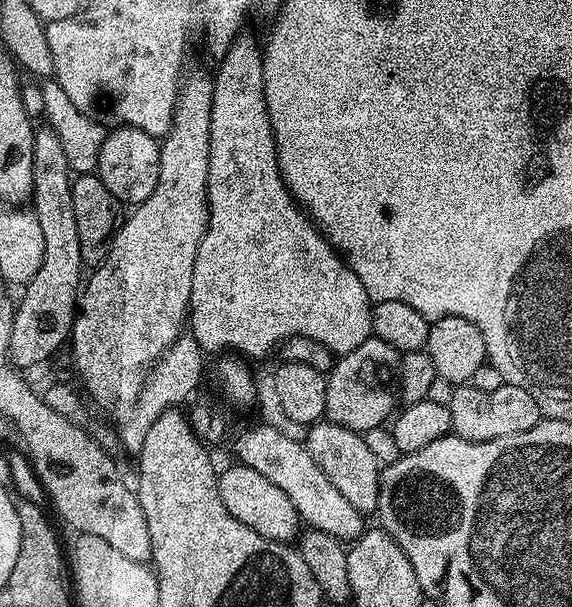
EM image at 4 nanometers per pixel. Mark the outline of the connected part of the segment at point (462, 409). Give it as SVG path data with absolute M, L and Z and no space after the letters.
M470 384L454 387L451 399L446 399L446 406L451 413L451 430L460 438L471 442L497 440L517 432L525 432L541 421L537 400L525 388L503 385L497 392L481 392L481 388Z

